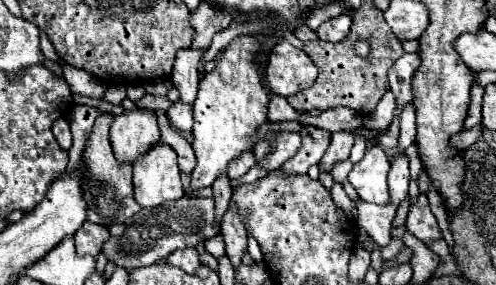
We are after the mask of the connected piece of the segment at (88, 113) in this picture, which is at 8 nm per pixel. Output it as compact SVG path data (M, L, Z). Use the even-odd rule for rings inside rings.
M76 103L72 107L72 111L70 111L70 129L72 129L74 145L68 151L68 155L70 155L68 169L74 169L76 163L80 161L82 151L84 151L84 143L88 139L88 133L94 127L94 119L98 119L98 115L102 115L102 113L106 113L106 111L102 111L98 107L90 107L90 105L78 105Z

